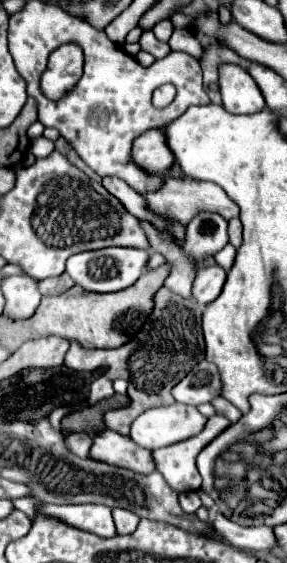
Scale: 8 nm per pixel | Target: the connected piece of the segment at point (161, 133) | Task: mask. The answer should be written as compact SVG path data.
M167 126L147 130L133 144L133 160L147 168L147 172L165 172L175 162L175 156L167 146L165 130Z

